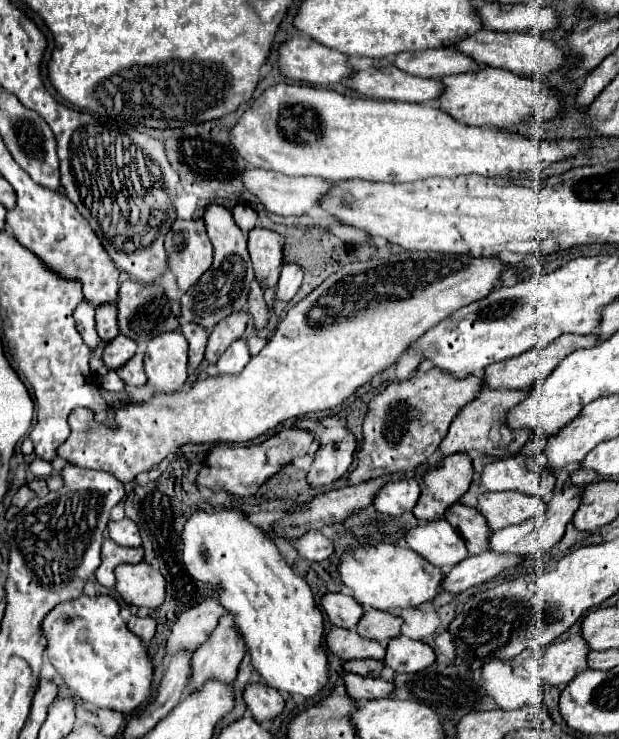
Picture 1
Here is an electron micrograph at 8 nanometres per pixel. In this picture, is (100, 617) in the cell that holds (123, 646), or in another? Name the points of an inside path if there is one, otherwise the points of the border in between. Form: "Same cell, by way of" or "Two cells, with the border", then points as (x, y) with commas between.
Same cell, by way of (109, 632)

